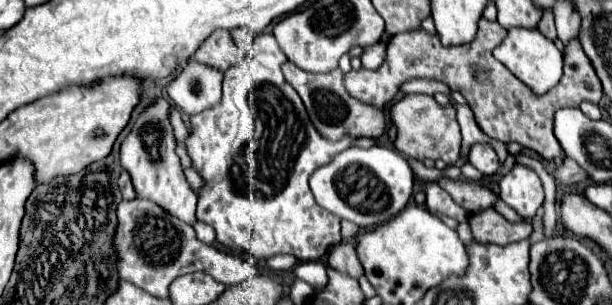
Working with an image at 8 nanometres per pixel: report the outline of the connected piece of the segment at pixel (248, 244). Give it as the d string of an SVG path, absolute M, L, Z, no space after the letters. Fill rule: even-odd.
M265 33L265 35L257 35L255 37L255 43L253 43L253 57L251 57L251 63L237 63L233 67L229 67L225 71L225 77L223 77L223 99L219 105L211 107L211 109L205 109L197 115L191 115L191 133L187 137L187 153L189 157L193 159L193 167L199 171L199 175L203 177L205 181L205 187L199 191L199 205L197 205L197 219L203 221L203 223L209 223L215 233L217 233L217 241L227 245L231 249L243 250L257 259L269 259L277 253L291 253L295 255L299 261L317 261L321 259L329 247L337 245L341 241L341 233L339 233L339 217L329 213L327 209L321 209L315 199L313 199L313 193L309 189L309 177L315 173L315 169L327 165L329 161L333 161L333 157L337 153L341 153L343 149L347 149L351 143L353 143L353 137L343 137L341 141L325 141L317 131L315 127L311 125L309 117L307 117L307 111L303 107L303 101L301 97L297 95L297 91L285 81L283 73L281 73L281 65L287 61L285 53L281 53L281 47L277 45L275 37L271 33ZM257 87L257 137L253 137L253 131L255 131L255 105L253 105L253 91Z

